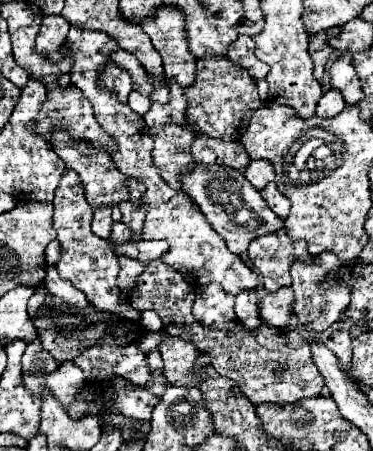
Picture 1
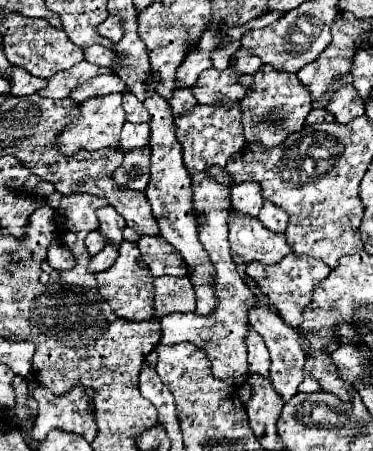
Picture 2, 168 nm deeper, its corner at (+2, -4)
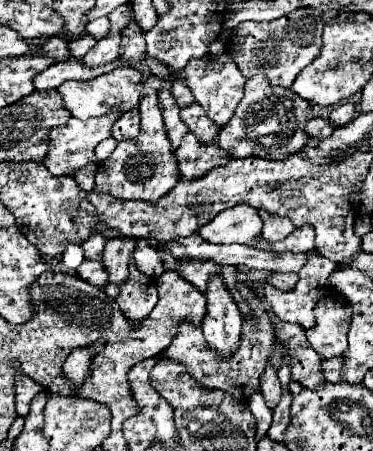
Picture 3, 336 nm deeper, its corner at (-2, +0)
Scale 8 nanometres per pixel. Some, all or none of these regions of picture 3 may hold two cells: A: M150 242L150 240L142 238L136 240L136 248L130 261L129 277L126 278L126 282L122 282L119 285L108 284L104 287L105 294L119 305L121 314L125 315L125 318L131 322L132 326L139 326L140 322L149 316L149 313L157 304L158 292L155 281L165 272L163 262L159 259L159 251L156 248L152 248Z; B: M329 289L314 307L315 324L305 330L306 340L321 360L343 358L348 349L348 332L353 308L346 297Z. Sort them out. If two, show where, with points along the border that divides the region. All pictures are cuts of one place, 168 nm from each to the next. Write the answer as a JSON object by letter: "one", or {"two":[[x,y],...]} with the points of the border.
{"A":{"two":[[133,259],[136,266],[155,280]]},"B":"one"}

